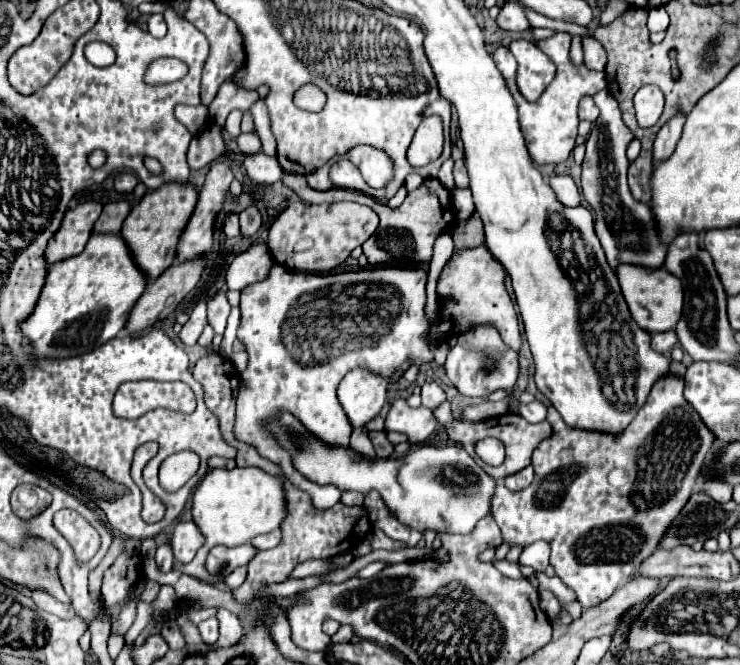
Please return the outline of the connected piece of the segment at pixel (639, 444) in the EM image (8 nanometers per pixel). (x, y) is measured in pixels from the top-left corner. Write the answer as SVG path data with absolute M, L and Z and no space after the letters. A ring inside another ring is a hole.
M663 376L663 380L655 382L645 406L637 412L631 426L615 438L611 438L611 434L571 430L553 406L549 406L547 420L553 434L545 438L533 454L531 464L535 468L535 480L529 488L519 492L509 492L503 482L497 482L497 490L491 500L493 518L501 528L503 542L509 544L509 548L527 548L537 540L549 542L549 564L555 568L555 574L577 592L577 600L583 608L593 608L611 598L611 594L637 570L637 566L659 548L669 526L693 494L715 436L683 398L683 380L673 376ZM617 466L629 474L627 486L613 488L609 484L607 476Z

